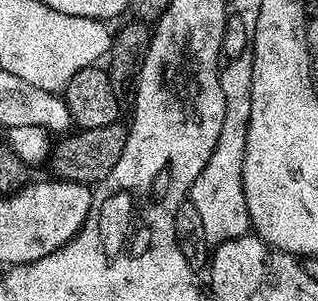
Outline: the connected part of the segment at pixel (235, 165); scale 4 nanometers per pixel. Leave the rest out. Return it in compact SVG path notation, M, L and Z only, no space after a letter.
M250 53L239 54L219 72L221 92L225 92L225 124L221 124L221 136L217 136L217 148L201 176L191 186L189 200L201 215L201 225L205 227L208 243L218 244L226 238L240 238L251 230L249 208L245 204L243 187L243 161L245 160L245 140L249 136L249 108L253 88L253 60Z

